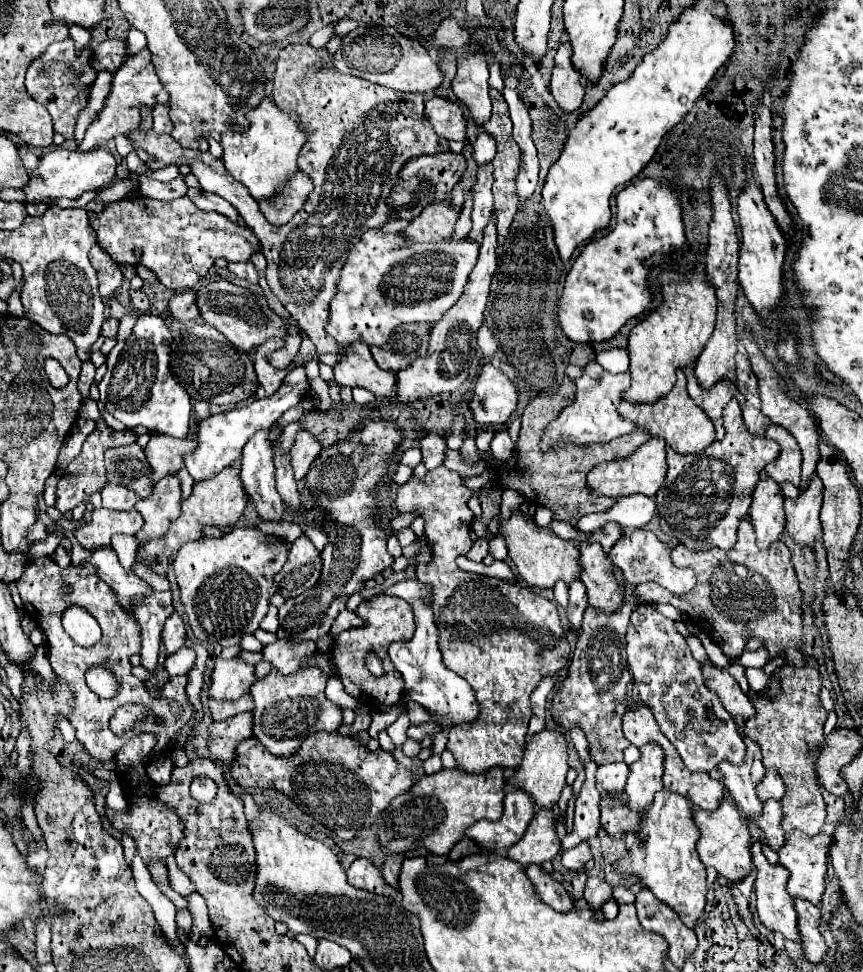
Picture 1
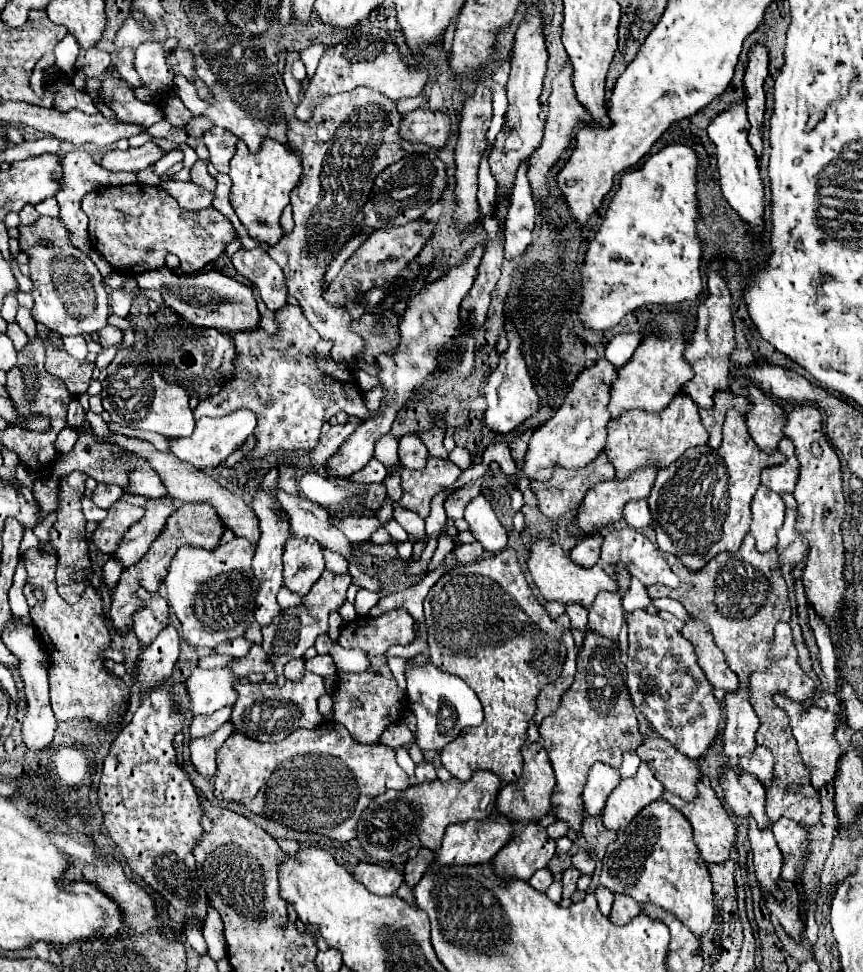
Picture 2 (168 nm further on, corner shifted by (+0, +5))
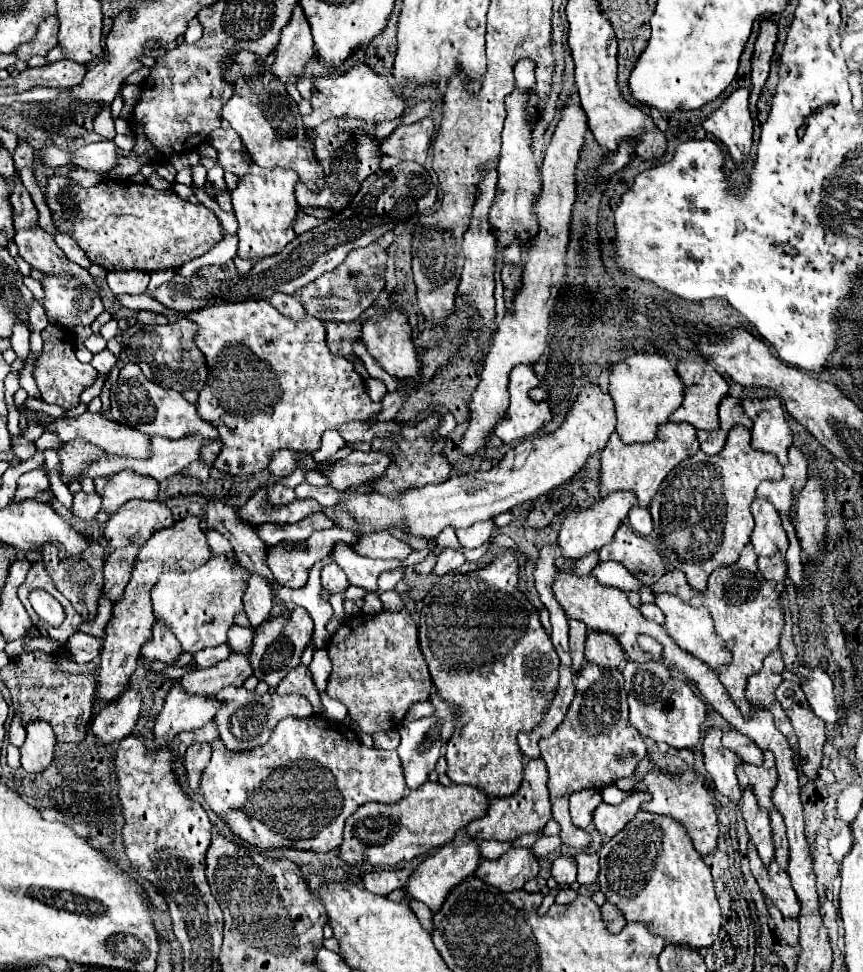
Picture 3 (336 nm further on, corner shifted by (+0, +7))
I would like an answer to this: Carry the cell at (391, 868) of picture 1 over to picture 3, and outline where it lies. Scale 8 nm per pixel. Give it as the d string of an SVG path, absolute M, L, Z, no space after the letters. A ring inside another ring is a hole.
M410 904L410 908L414 910L420 924L426 926L426 930L432 932L432 912L430 912L430 908L426 908L426 904Z

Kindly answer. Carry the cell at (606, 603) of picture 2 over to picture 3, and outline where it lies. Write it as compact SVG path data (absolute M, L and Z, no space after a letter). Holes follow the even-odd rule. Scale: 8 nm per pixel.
M588 632L586 636L586 660L598 666L616 668L624 658L622 646L608 632Z

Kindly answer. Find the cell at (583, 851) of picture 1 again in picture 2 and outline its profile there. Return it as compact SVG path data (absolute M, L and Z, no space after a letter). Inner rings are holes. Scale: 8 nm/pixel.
M578 852L578 854L572 856L572 866L576 866L582 874L592 876L594 874L594 868L596 868L596 862L590 858L588 852Z

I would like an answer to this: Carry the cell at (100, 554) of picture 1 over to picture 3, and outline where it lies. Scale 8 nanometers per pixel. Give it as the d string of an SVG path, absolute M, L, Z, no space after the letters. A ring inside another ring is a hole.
M154 624L154 636L142 646L142 656L148 660L174 662L180 654L182 654L182 648L174 632L170 632L166 624Z

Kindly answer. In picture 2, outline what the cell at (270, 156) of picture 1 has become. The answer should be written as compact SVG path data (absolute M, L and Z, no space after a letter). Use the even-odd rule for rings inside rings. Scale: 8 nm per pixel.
M266 140L266 146L262 146L260 154L250 154L244 142L238 142L228 172L228 176L232 178L230 204L236 210L240 222L244 224L248 236L262 246L274 246L282 240L284 230L280 226L280 216L284 206L290 204L290 190L298 184L300 172L302 168L298 154L292 148L286 150L286 146L282 146L280 142Z

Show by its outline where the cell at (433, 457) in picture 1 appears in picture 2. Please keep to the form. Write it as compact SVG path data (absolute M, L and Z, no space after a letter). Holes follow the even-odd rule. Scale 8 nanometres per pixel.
M412 434L400 438L400 444L398 444L400 466L412 468L412 470L422 470L422 466L426 466L426 456L428 456L428 450L422 446L420 438L416 438Z

